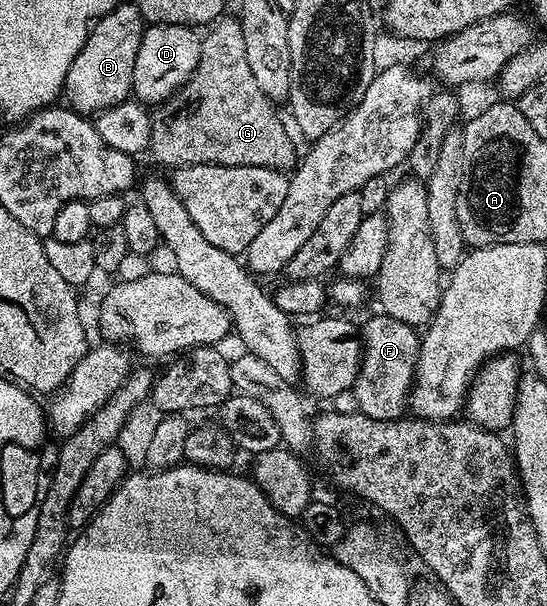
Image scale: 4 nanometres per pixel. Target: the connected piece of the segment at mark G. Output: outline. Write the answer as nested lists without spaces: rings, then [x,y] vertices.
[[[229,17],[218,18],[204,31],[199,64],[187,83],[187,89],[178,90],[172,98],[160,103],[152,111],[151,154],[168,168],[211,164],[266,166],[282,172],[292,171],[299,162],[299,150],[297,154],[288,132],[281,127],[281,122],[273,111],[274,103],[261,91],[259,84],[255,84],[255,76],[251,76],[251,64],[247,64],[247,44],[243,44],[243,28],[236,17]]]

